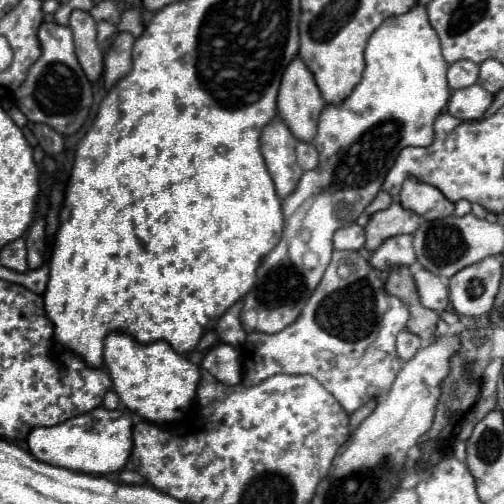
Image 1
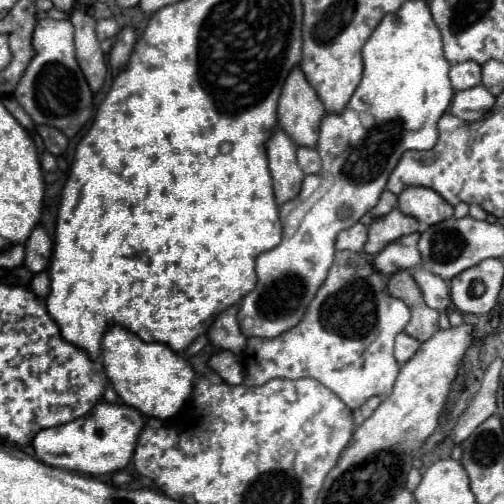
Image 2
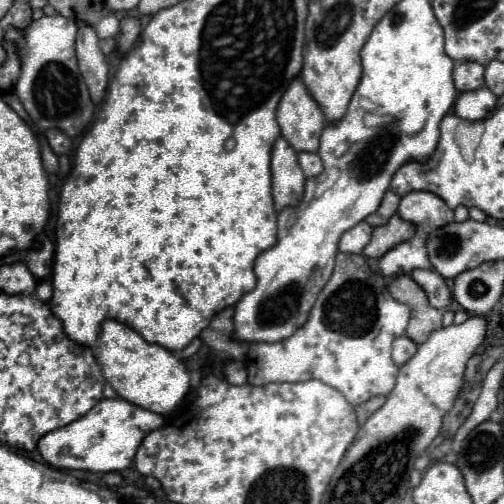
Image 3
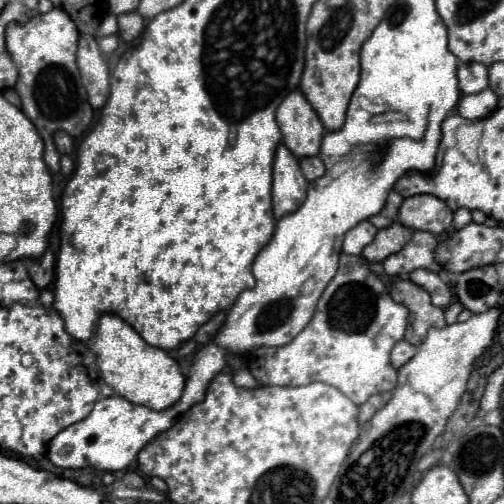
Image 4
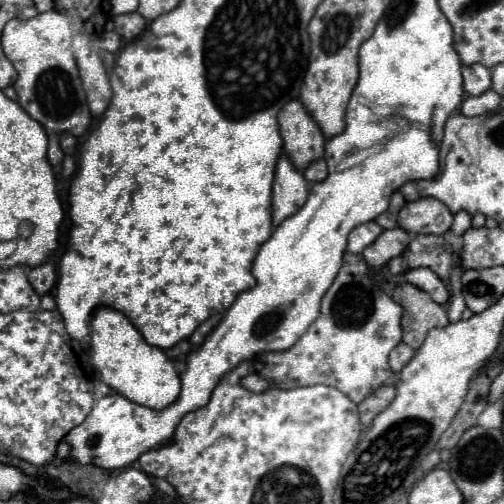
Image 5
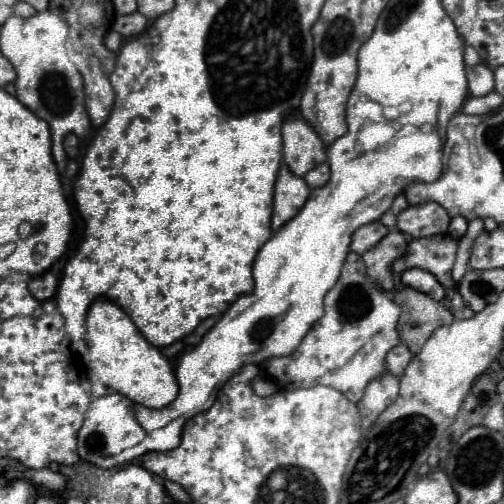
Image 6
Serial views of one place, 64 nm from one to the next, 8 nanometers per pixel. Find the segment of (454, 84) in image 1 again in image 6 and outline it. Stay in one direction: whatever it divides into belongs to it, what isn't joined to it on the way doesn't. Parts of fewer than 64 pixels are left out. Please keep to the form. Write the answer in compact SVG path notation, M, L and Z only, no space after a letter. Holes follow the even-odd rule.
M486 64L468 68L468 86L470 96L486 96L494 90L494 72Z

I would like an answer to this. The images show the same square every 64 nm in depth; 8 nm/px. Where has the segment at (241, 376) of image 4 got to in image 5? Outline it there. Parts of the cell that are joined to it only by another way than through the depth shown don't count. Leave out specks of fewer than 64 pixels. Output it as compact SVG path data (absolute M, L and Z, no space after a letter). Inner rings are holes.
M250 374L250 376L242 378L242 386L248 388L250 392L266 392L266 390L270 390L274 384L268 384L268 380L264 380L264 378L256 376L256 374Z

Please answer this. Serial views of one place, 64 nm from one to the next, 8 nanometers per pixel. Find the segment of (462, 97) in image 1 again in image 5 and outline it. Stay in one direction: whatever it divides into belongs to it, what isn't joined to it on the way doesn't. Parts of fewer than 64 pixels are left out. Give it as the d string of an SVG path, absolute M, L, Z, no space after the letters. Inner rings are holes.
M492 90L480 94L480 96L466 96L462 106L460 106L460 112L464 116L482 116L482 114L488 114L488 112L494 112L500 104L500 96Z

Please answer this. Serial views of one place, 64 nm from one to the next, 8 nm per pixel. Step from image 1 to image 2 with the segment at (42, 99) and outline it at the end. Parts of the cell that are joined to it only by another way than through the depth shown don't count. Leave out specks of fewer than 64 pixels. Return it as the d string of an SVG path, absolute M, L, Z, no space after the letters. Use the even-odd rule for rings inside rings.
M38 20L32 34L34 58L30 60L24 76L20 78L14 96L36 124L48 124L62 130L68 138L92 116L92 92L74 56L74 28L70 20Z

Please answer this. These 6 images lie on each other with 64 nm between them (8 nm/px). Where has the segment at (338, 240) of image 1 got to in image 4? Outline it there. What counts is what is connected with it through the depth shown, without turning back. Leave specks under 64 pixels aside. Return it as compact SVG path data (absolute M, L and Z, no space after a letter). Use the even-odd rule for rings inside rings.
M366 220L366 222L360 222L356 228L352 228L352 230L346 234L346 240L344 240L342 250L344 250L346 254L356 254L356 256L362 254L364 246L368 246L368 244L374 240L376 232L378 232L378 228L372 226L368 220Z

